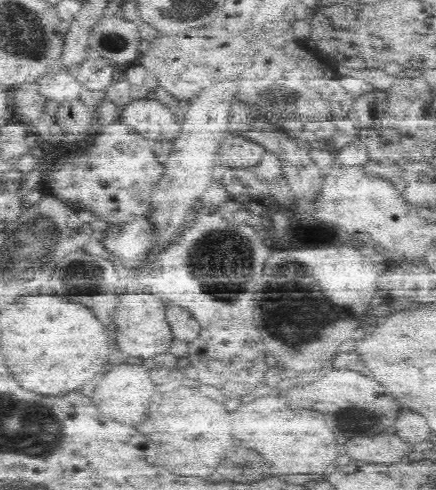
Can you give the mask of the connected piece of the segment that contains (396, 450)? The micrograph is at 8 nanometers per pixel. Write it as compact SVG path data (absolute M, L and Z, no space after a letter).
M382 429L371 436L363 437L361 434L361 437L346 441L345 449L341 449L340 453L345 453L345 455L341 455L342 461L357 461L363 464L393 464L402 458L412 456L409 445L403 443L395 434L387 434Z

